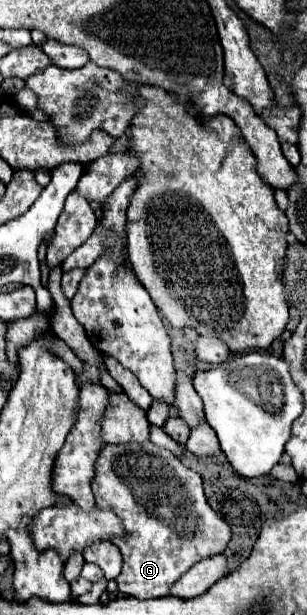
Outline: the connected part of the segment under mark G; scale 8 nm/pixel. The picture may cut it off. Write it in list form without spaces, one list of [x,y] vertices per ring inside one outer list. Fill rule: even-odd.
[[[152,441],[104,445],[104,451],[100,451],[100,459],[96,461],[92,491],[98,507],[108,507],[120,515],[128,531],[128,539],[112,539],[124,559],[122,571],[116,577],[118,591],[124,595],[136,599],[164,597],[172,583],[176,583],[192,565],[222,553],[230,541],[230,527],[206,503],[202,477],[182,465],[168,449],[162,449]],[[172,503],[184,503],[184,517],[178,505]],[[174,523],[176,527],[180,525],[184,533],[178,533]]]

